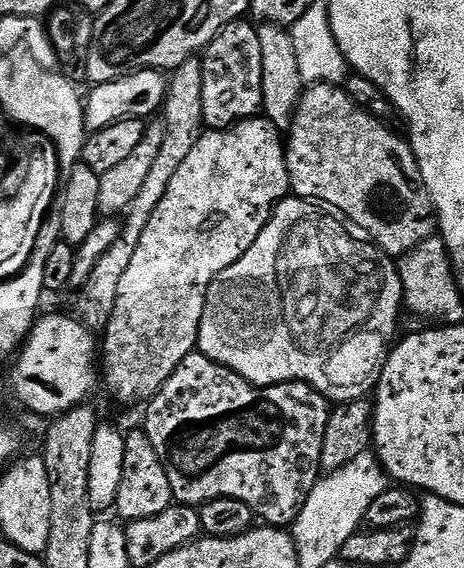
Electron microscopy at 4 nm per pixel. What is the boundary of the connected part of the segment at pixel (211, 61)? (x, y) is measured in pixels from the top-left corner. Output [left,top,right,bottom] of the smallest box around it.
[202,20,263,130]

